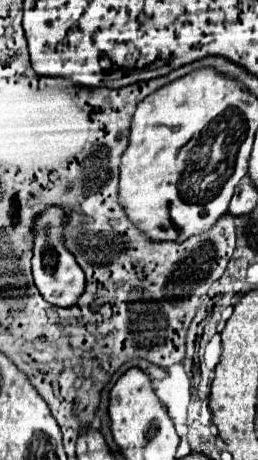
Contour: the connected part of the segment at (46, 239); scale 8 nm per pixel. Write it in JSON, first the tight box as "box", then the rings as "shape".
{"box":[32,205,84,307],"shape":[[[50,205],[34,219],[34,257],[32,257],[32,275],[38,291],[46,301],[58,307],[70,307],[76,303],[78,295],[84,291],[84,271],[76,263],[76,257],[66,251],[64,229],[68,225],[68,215],[60,205]]]}

